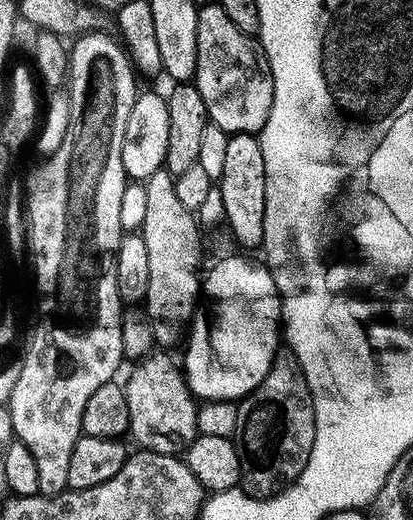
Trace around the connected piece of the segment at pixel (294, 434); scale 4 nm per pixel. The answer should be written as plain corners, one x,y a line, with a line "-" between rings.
290,353
276,354
265,381
237,403
235,446
246,452
239,487
254,499
280,495
297,477
313,453
315,410
301,365

